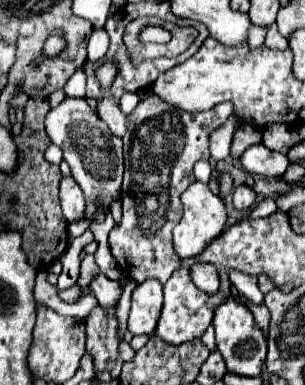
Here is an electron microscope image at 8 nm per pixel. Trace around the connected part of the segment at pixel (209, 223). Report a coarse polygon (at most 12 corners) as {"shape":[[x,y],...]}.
{"shape":[[207,184],[181,196],[173,228],[179,260],[199,256],[227,222],[227,210]]}

